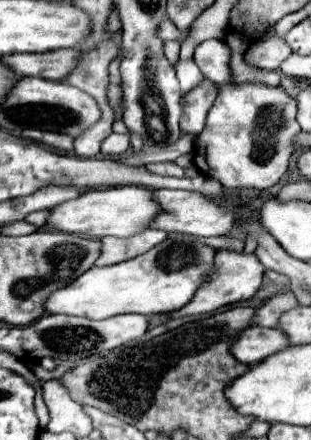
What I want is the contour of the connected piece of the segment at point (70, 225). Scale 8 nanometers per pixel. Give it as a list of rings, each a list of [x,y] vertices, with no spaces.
[[[117,185],[111,187],[107,191],[91,191],[91,193],[83,193],[77,199],[65,201],[61,205],[57,205],[51,213],[51,217],[47,219],[47,223],[57,229],[57,231],[65,231],[65,233],[91,233],[85,237],[133,237],[137,233],[143,233],[145,229],[149,229],[151,221],[163,213],[161,205],[157,203],[157,199],[153,197],[153,189],[147,187],[139,187],[139,185]]]

